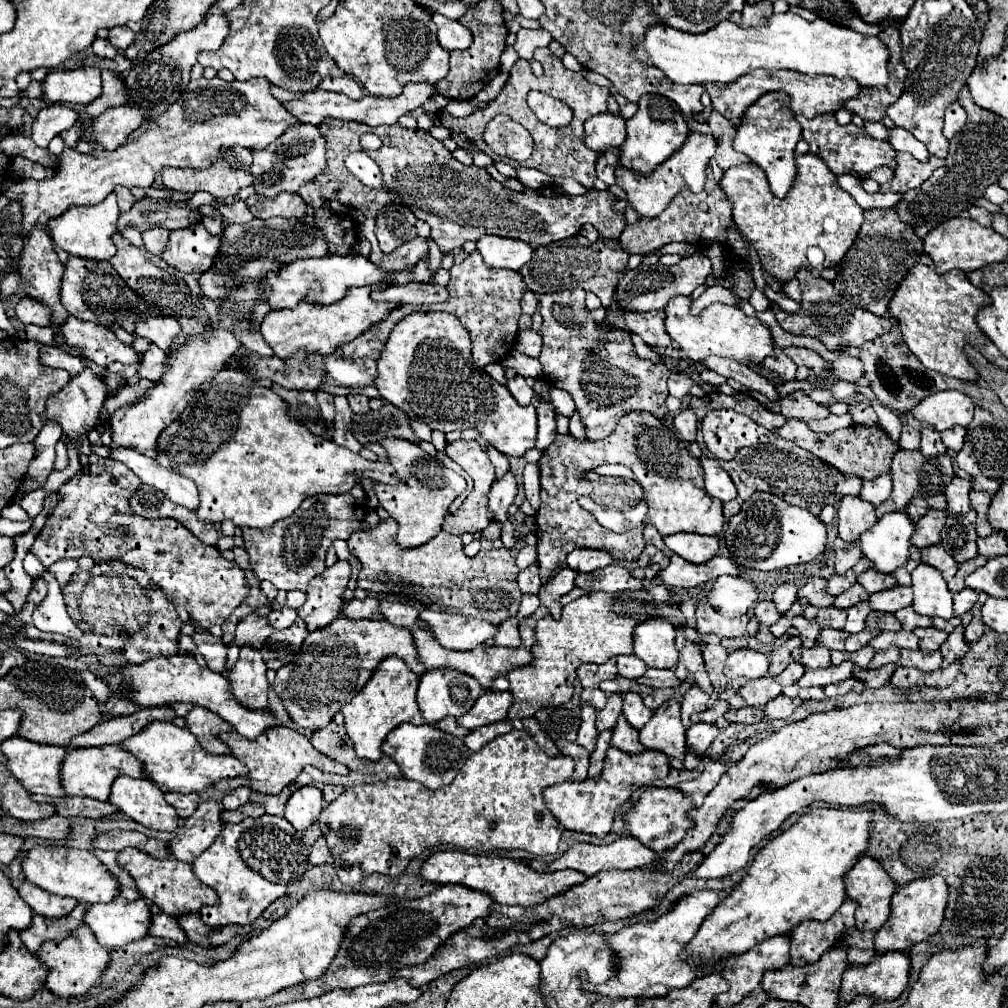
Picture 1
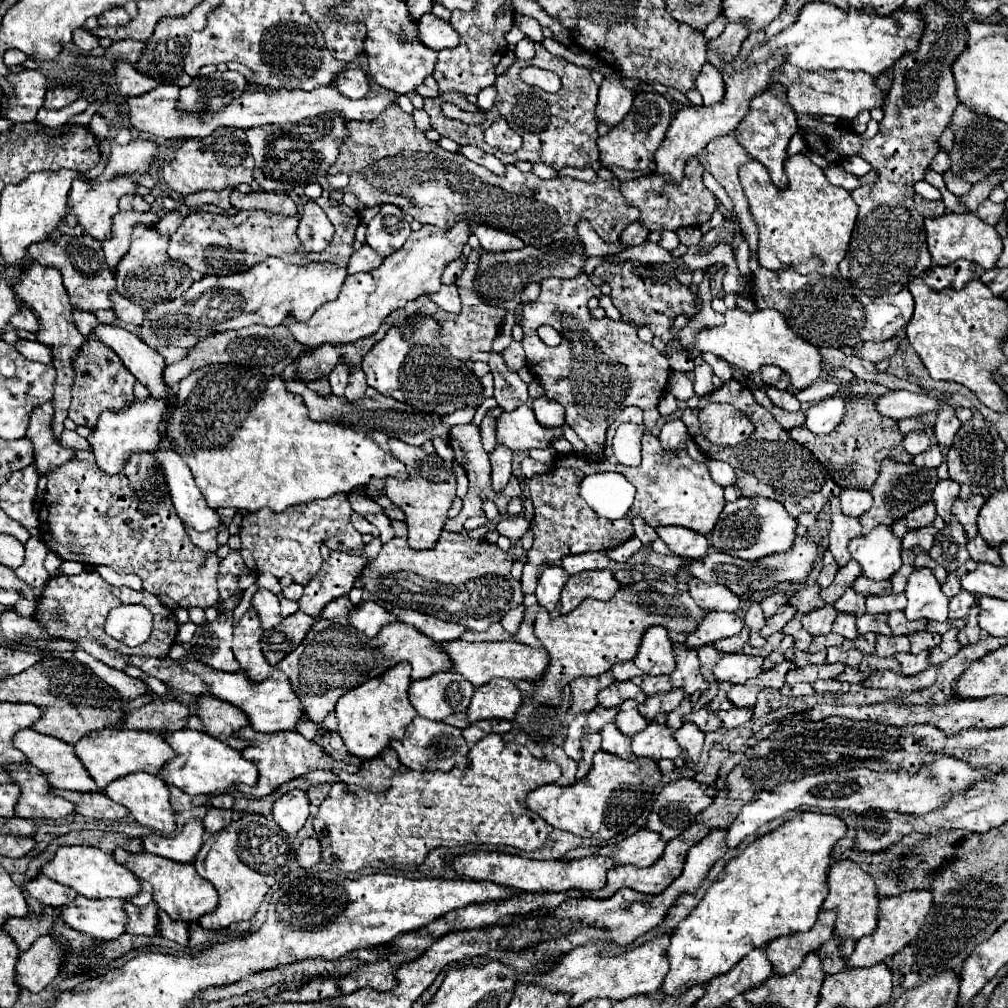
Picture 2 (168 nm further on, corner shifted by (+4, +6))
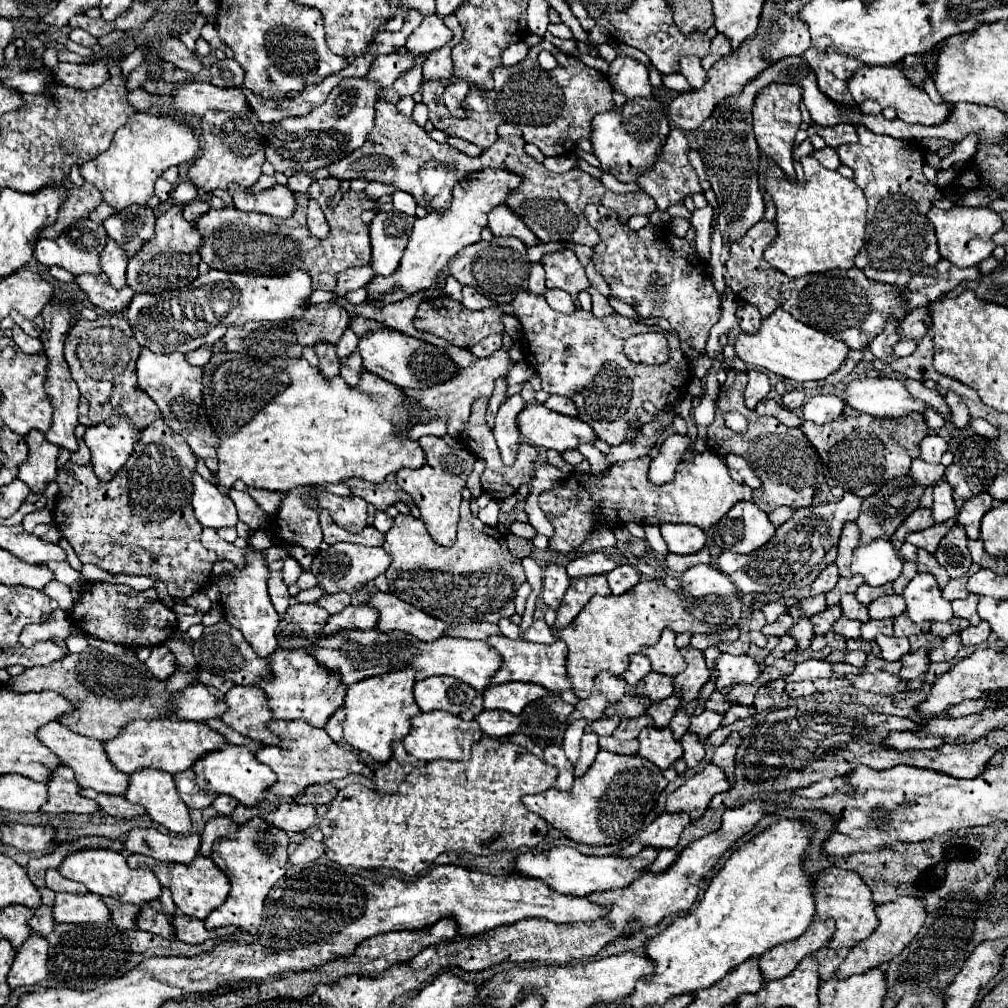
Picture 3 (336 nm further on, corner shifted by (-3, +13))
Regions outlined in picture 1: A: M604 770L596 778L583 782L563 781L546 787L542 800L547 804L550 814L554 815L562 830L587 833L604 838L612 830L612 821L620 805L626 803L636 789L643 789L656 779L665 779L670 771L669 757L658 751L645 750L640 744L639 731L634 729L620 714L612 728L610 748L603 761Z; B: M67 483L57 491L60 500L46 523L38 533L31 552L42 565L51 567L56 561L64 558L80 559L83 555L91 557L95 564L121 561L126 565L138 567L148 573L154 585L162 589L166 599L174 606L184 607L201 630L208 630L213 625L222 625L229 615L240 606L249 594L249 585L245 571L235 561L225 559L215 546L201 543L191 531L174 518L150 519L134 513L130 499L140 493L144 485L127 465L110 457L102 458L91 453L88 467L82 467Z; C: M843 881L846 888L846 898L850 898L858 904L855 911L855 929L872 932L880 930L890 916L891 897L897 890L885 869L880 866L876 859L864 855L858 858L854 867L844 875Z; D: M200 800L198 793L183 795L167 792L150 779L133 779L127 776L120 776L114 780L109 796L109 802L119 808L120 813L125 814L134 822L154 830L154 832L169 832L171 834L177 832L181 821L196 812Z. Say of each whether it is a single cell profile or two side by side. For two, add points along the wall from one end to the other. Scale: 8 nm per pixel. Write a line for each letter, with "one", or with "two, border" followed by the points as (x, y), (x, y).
A: two, border (610, 746), (632, 754), (645, 750)
B: one
C: one
D: two, border (166, 791), (164, 798), (173, 808), (180, 821)

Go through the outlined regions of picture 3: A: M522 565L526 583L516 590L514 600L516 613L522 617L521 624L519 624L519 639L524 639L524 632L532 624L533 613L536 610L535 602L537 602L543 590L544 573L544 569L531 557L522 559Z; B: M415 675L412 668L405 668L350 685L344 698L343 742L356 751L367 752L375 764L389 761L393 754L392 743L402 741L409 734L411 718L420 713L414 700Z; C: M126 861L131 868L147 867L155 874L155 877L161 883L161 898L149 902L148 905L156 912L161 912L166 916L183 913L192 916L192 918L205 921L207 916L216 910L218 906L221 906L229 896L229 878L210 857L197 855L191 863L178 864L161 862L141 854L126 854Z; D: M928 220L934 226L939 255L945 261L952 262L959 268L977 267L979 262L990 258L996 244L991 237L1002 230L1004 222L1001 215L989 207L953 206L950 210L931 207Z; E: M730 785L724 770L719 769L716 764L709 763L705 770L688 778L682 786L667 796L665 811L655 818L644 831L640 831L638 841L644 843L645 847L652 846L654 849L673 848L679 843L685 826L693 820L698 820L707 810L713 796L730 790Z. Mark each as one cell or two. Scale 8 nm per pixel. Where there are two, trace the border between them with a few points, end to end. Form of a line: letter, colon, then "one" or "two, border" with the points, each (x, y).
A: two, border (526, 583), (530, 586), (531, 590), (526, 597), (522, 616)
B: one
C: two, border (162, 887), (164, 886), (169, 890), (173, 904), (180, 912)
D: one
E: two, border (665, 811), (687, 812), (691, 820)

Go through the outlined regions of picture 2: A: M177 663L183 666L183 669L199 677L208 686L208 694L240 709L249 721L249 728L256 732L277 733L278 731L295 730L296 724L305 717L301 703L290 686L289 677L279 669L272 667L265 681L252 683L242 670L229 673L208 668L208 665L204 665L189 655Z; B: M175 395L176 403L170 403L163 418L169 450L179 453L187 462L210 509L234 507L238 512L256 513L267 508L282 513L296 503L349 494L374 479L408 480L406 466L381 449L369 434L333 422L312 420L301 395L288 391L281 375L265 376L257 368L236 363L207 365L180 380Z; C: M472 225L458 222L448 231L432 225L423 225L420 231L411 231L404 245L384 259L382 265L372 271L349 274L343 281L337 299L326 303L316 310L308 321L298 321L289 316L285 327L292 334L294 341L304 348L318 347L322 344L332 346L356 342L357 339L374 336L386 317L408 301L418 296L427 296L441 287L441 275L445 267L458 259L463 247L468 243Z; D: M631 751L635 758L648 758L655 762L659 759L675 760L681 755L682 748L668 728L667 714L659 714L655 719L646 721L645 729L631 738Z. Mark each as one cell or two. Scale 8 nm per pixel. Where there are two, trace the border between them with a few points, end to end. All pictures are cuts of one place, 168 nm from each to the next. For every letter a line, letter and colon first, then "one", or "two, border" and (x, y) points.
A: one
B: one
C: one
D: one

